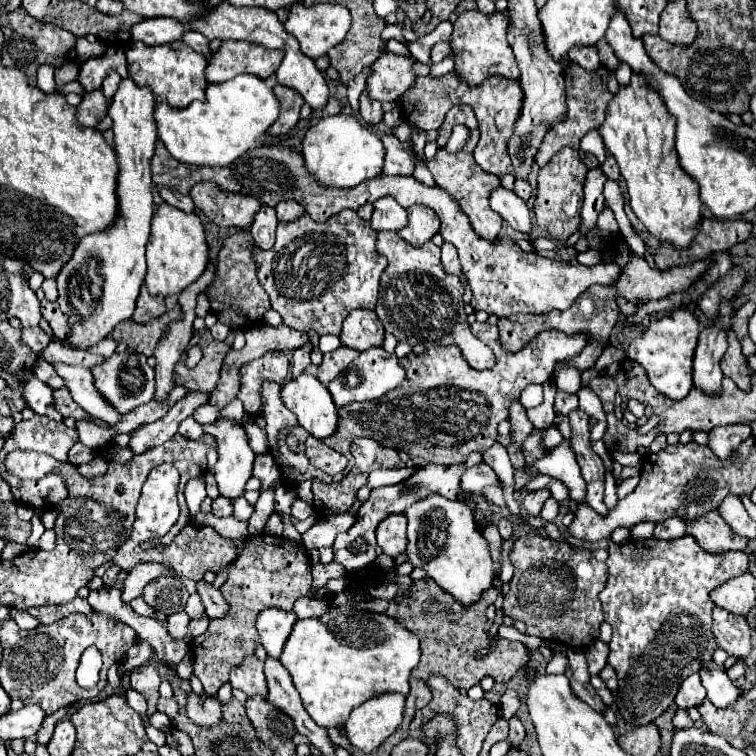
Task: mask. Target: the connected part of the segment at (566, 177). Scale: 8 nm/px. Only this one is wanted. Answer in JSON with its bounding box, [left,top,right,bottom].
[535,148,587,240]

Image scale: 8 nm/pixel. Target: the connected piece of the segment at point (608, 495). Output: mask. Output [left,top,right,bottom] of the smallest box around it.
[605,472,618,510]

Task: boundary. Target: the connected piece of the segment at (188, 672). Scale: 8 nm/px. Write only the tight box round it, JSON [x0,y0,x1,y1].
[177,654,193,680]

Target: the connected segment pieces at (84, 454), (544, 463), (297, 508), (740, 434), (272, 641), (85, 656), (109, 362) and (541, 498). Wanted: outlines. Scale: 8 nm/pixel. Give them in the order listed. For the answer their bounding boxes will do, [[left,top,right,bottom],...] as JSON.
[[69,442,95,466],[523,436,585,504],[291,498,313,520],[707,424,751,458],[257,608,297,658],[76,646,103,688],[91,352,155,414],[523,488,551,516]]

